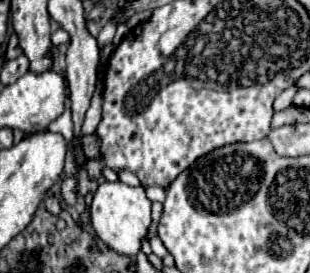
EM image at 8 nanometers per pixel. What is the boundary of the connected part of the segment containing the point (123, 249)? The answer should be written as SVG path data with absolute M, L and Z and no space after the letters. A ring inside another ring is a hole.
M105 181L97 187L91 203L91 225L99 239L115 253L135 257L141 249L141 241L151 223L151 201L145 195L145 187L131 187L121 181Z

